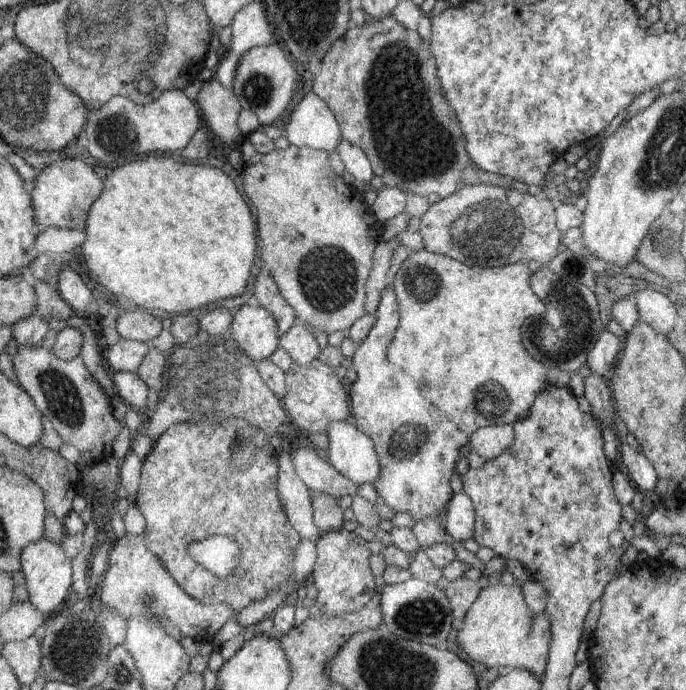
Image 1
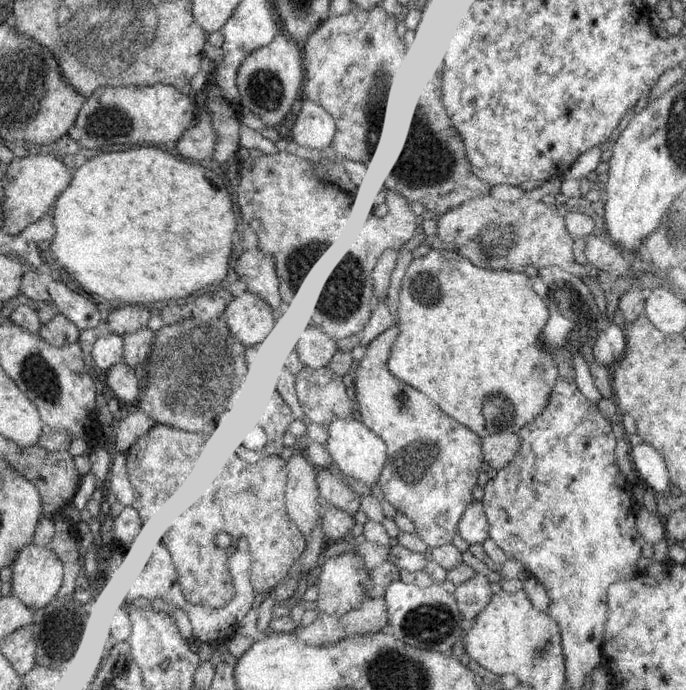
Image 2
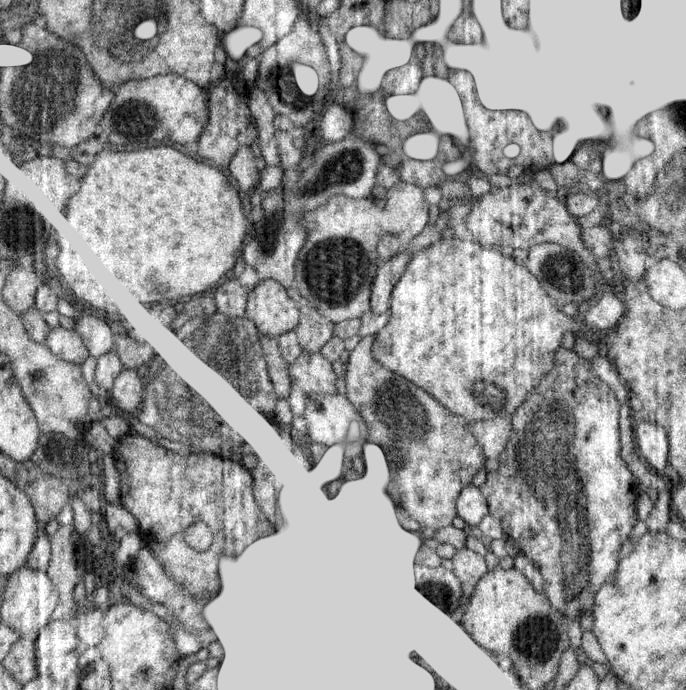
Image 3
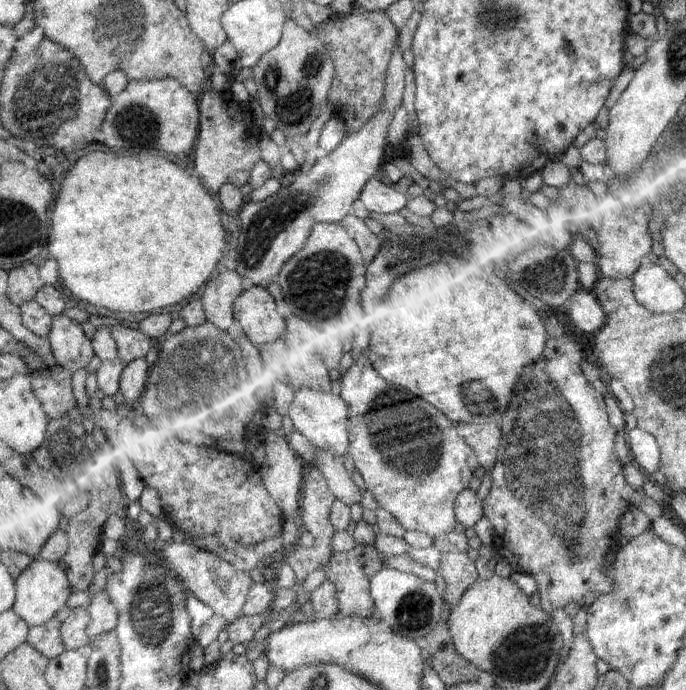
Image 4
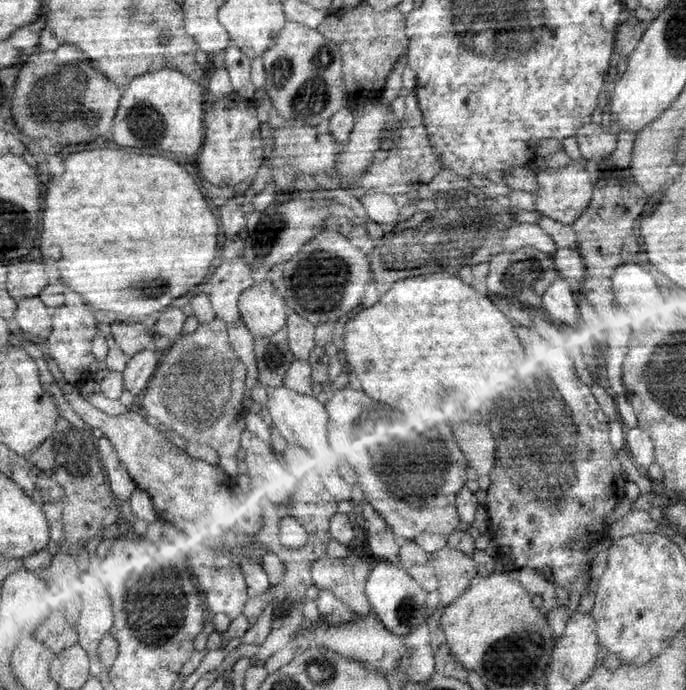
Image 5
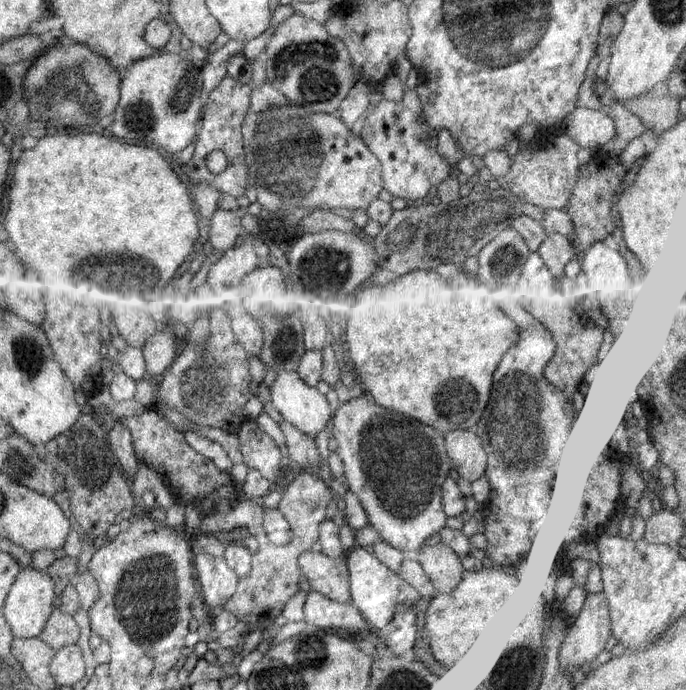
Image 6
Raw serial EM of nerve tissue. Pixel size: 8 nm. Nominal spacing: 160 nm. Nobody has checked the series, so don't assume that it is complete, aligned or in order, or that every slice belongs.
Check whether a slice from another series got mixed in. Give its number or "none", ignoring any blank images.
none

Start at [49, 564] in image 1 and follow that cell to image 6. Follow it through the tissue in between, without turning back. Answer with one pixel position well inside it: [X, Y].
[29, 606]

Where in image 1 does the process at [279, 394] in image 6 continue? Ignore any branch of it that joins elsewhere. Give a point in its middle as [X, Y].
[354, 454]

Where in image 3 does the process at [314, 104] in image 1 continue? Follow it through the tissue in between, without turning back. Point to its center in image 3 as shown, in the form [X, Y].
[335, 123]

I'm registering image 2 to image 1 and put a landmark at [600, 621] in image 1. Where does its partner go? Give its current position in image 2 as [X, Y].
[616, 630]

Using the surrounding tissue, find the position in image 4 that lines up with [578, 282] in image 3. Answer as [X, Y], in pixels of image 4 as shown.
[570, 292]

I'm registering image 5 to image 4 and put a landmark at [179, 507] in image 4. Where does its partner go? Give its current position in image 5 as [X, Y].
[167, 514]

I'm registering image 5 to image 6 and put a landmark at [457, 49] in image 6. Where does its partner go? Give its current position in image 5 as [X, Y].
[462, 54]

